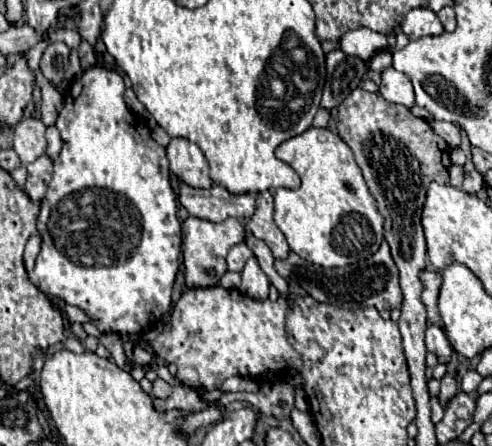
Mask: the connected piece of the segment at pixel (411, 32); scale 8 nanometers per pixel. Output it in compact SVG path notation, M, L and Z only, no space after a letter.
M412 9L404 21L402 21L402 31L408 39L420 39L424 35L440 35L444 31L440 19L436 17L434 11L430 9Z

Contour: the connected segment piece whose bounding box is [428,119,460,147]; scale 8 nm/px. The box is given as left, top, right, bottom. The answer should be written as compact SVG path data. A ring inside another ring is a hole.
M432 119L432 121L428 121L428 123L430 123L430 127L434 129L434 133L436 133L438 137L442 137L450 147L458 147L458 145L460 145L460 133L458 133L458 129L456 129L454 123L436 121L436 119Z

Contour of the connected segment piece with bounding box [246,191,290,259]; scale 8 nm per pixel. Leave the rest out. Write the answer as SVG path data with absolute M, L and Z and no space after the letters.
M262 191L258 193L258 201L256 201L256 213L252 215L252 219L246 223L246 231L250 231L254 237L262 239L270 249L272 255L276 259L286 259L290 253L290 247L286 243L284 233L276 227L274 219L274 199L270 191Z

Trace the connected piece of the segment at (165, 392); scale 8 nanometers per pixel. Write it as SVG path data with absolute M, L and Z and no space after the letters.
M158 377L152 385L154 385L152 393L156 395L156 398L166 399L166 397L172 393L172 385L168 385L168 383L166 383L164 379L160 379L160 377Z

